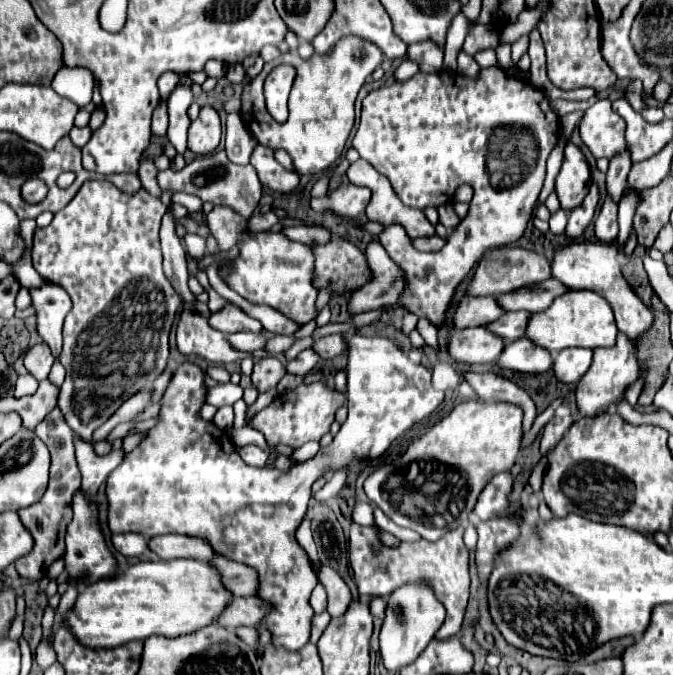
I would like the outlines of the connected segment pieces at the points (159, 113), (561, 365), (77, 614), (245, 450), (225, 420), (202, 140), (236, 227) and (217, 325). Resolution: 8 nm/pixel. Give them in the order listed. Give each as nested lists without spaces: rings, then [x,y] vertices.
[[[160,101],[158,107],[154,109],[152,133],[156,133],[156,135],[166,135],[166,103],[164,103],[164,101]]]
[[[586,347],[562,349],[554,357],[554,373],[556,373],[558,381],[562,381],[562,383],[580,381],[592,363],[592,355],[594,355],[594,351],[586,349]]]
[[[146,561],[84,589],[76,599],[74,611],[68,615],[66,627],[88,647],[118,647],[152,635],[180,637],[216,623],[232,599],[232,593],[222,583],[220,571],[208,561]]]
[[[246,445],[242,449],[238,449],[238,453],[242,455],[242,459],[252,465],[252,467],[264,467],[268,461],[268,453],[256,445]]]
[[[224,405],[216,411],[214,419],[212,419],[218,427],[222,429],[232,429],[232,423],[234,423],[234,411],[232,411],[232,405]]]
[[[204,105],[200,109],[198,119],[190,123],[188,149],[194,151],[196,155],[212,153],[220,143],[220,135],[222,135],[222,123],[218,111],[210,105]]]
[[[222,207],[222,209],[212,209],[206,217],[208,229],[214,235],[216,243],[220,249],[229,251],[230,247],[236,245],[238,237],[246,233],[248,225],[242,225],[242,217],[234,213],[232,207]]]
[[[226,303],[220,311],[212,313],[208,317],[208,325],[216,331],[222,331],[226,335],[238,333],[238,331],[252,331],[252,333],[260,333],[262,331],[262,323],[250,315],[246,315],[238,305],[234,303]]]

